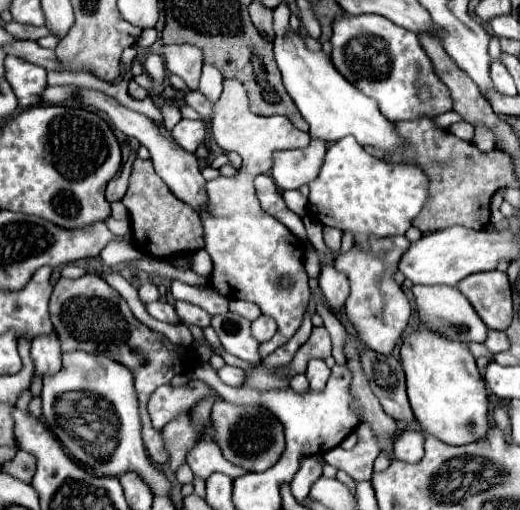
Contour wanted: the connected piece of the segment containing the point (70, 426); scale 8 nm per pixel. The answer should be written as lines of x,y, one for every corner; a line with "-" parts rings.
83,350
63,352
61,370
43,378
41,400
47,426
73,458
93,468
93,472
99,476
137,472
151,486
153,494
169,494
171,486
167,478
147,458
141,440
139,400
135,398
133,374
127,370
127,366
103,354

